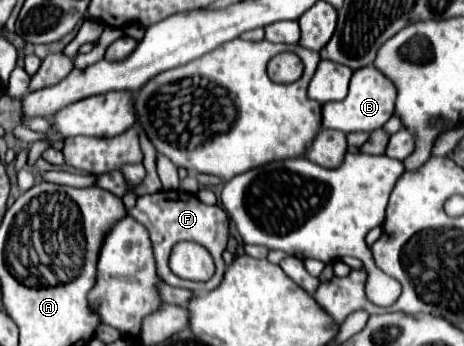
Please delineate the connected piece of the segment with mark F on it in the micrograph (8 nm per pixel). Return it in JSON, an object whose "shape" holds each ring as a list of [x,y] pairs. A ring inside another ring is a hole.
{"shape":[[[170,190],[170,192],[156,192],[156,194],[148,194],[148,196],[140,196],[136,206],[128,212],[132,218],[136,218],[148,232],[150,232],[150,240],[154,246],[154,256],[156,256],[156,266],[158,266],[158,274],[162,276],[162,280],[170,286],[178,286],[178,288],[188,288],[196,294],[200,292],[210,292],[212,288],[216,288],[220,284],[220,280],[224,278],[226,272],[226,264],[222,260],[222,252],[226,250],[228,244],[228,234],[230,234],[230,218],[228,214],[220,208],[220,206],[208,206],[202,204],[194,194],[186,194],[180,190]],[[178,240],[196,240],[198,244],[202,244],[214,258],[216,262],[216,274],[214,278],[210,278],[208,282],[188,282],[184,278],[178,278],[170,268],[168,268],[168,256],[172,246]]]}

